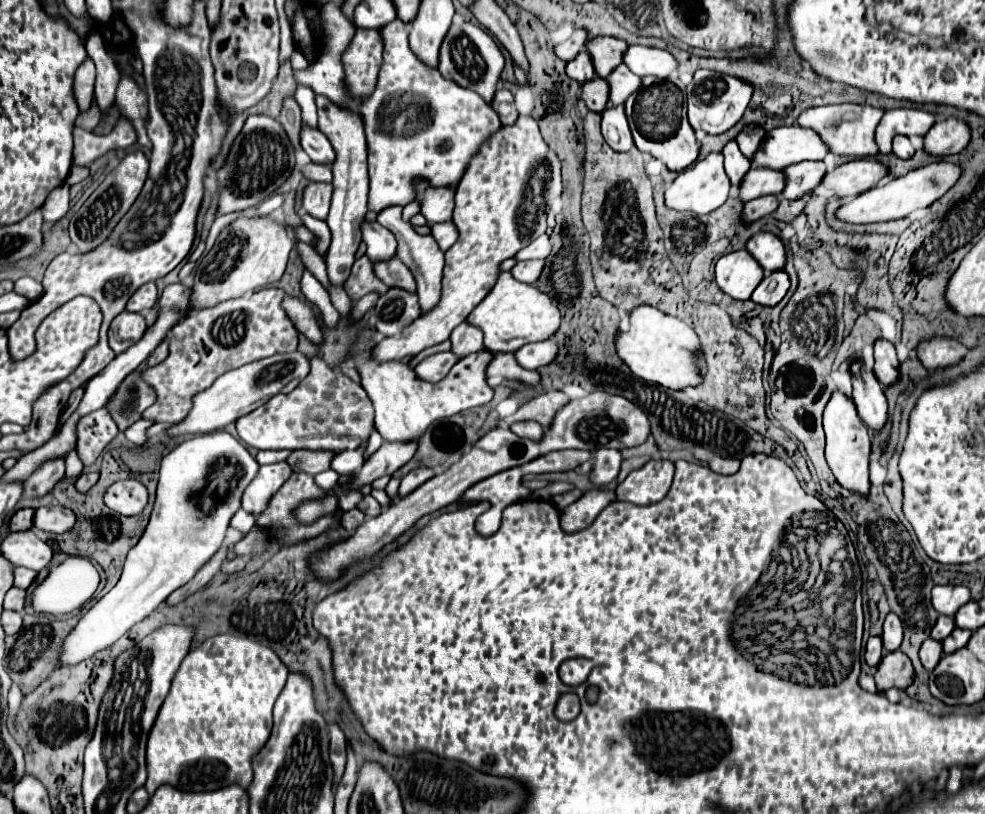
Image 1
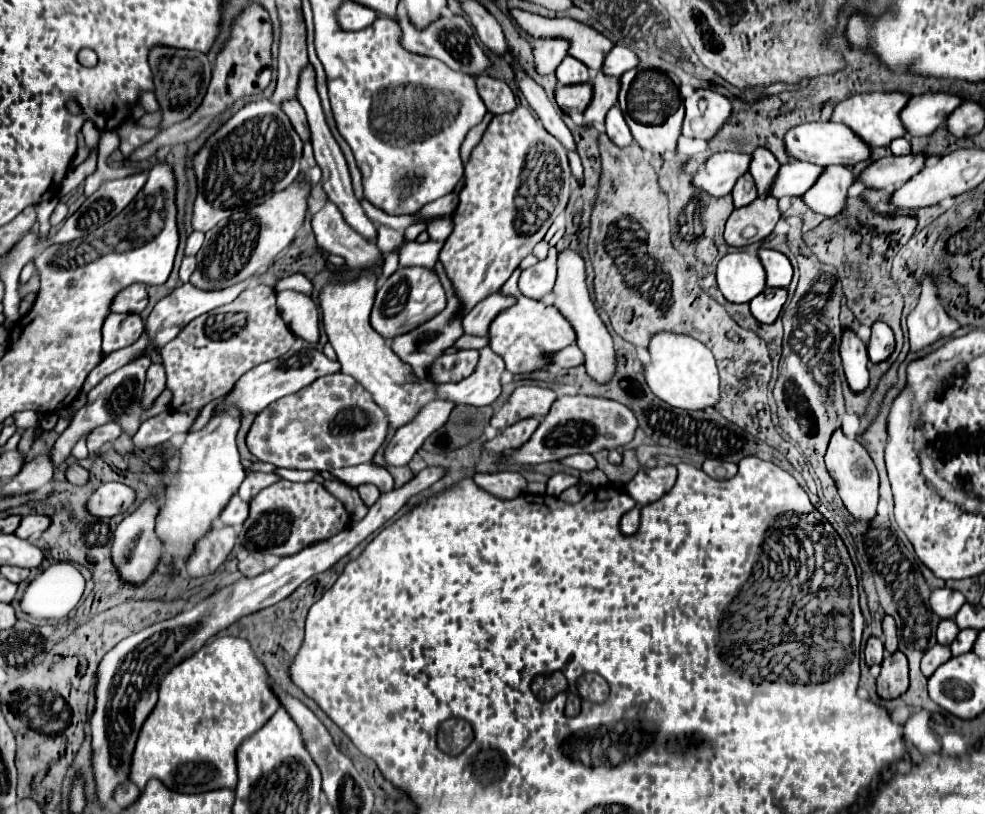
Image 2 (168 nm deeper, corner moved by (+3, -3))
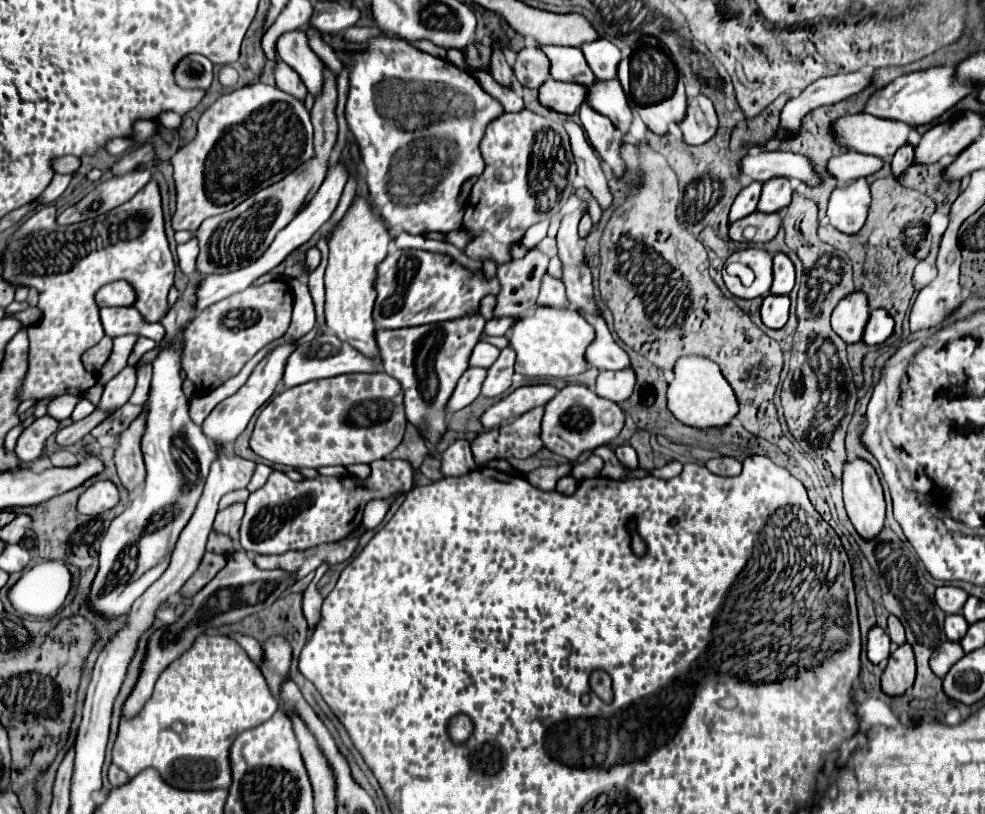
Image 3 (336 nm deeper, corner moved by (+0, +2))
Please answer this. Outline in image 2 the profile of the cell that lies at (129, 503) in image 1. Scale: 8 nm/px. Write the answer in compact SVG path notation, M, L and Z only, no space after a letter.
M121 482L101 484L87 500L87 510L93 516L115 516L129 510L135 500L135 492Z

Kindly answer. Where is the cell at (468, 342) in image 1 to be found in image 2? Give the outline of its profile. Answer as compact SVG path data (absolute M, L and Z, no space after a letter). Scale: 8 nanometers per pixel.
M493 292L485 300L481 300L465 318L465 334L487 336L491 322L507 308L511 308L517 300L513 296L505 296L503 292Z

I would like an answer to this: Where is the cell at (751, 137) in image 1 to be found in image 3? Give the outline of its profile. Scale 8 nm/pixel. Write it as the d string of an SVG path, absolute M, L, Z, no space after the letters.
M768 179L762 185L762 195L760 195L758 209L762 213L780 211L790 203L790 197L792 197L792 187L790 187L788 179Z

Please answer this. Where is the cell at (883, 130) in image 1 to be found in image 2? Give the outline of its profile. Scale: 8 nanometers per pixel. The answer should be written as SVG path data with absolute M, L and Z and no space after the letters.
M925 92L913 96L901 112L905 126L909 128L909 136L933 134L961 102L961 96L947 92Z

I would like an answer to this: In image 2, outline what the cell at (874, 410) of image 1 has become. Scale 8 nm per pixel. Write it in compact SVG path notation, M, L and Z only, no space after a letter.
M847 328L843 330L839 352L843 358L845 376L847 376L851 390L855 392L865 390L869 384L869 370L867 370L869 356L867 356L867 346L863 344L863 340L853 330Z

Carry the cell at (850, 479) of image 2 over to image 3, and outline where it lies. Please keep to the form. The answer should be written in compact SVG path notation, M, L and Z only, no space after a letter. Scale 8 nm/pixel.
M846 457L844 461L844 473L842 473L842 489L844 489L844 503L848 517L856 531L864 539L872 539L880 533L884 527L884 517L886 517L886 503L884 503L884 489L880 483L880 477L876 469L860 457Z

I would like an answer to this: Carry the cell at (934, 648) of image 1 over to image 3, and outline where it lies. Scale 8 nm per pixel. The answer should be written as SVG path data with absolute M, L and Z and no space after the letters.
M944 641L932 655L930 659L930 667L932 667L932 673L938 675L938 677L944 677L948 673L948 669L960 659L964 657L964 651L960 647L960 643L954 643L954 641Z

